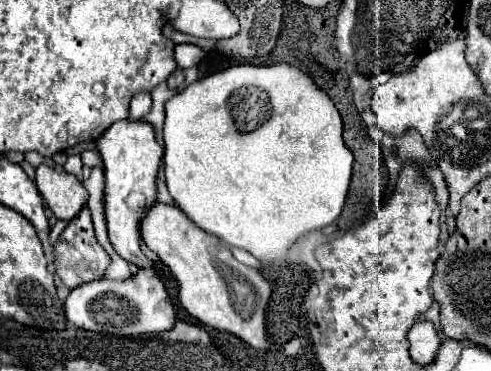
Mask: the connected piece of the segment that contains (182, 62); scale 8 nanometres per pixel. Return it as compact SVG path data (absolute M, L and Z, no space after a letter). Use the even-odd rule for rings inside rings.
M177 44L175 46L175 60L177 60L179 68L183 68L183 70L197 66L203 60L203 56L205 56L203 48L199 48L195 44Z

